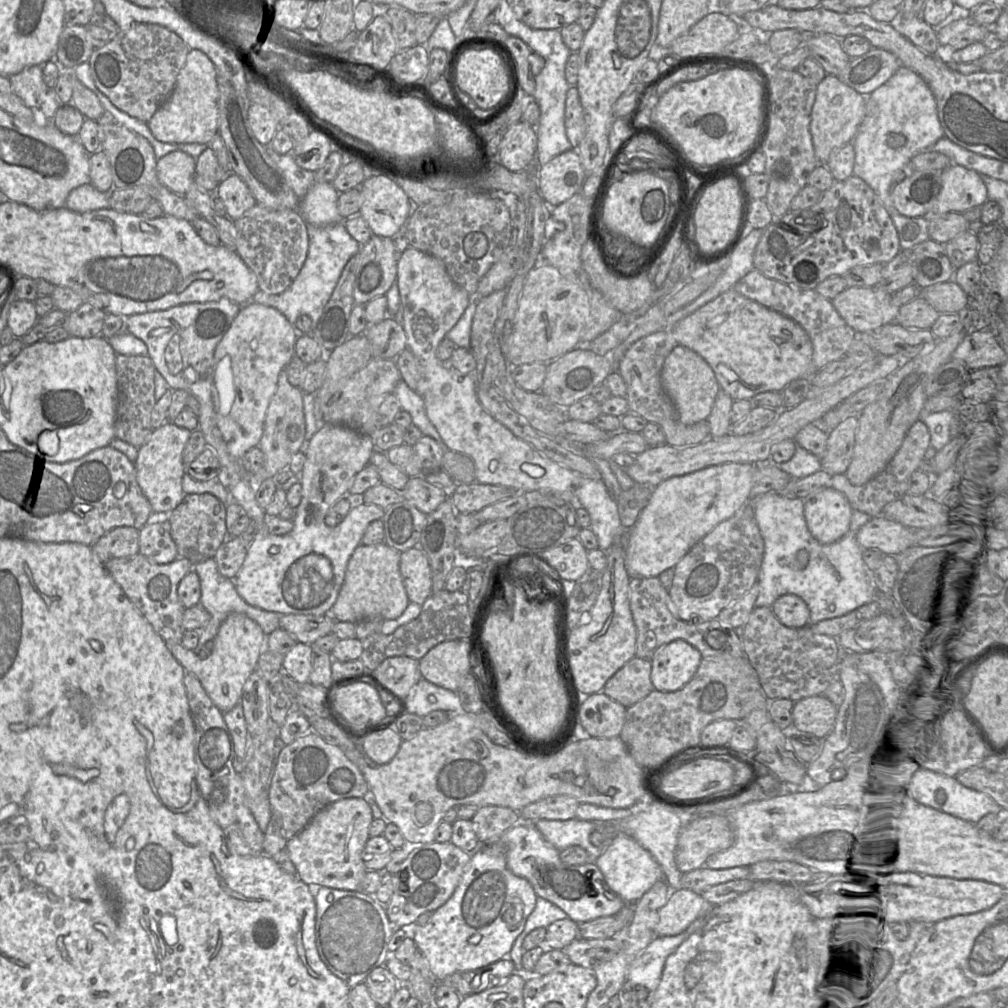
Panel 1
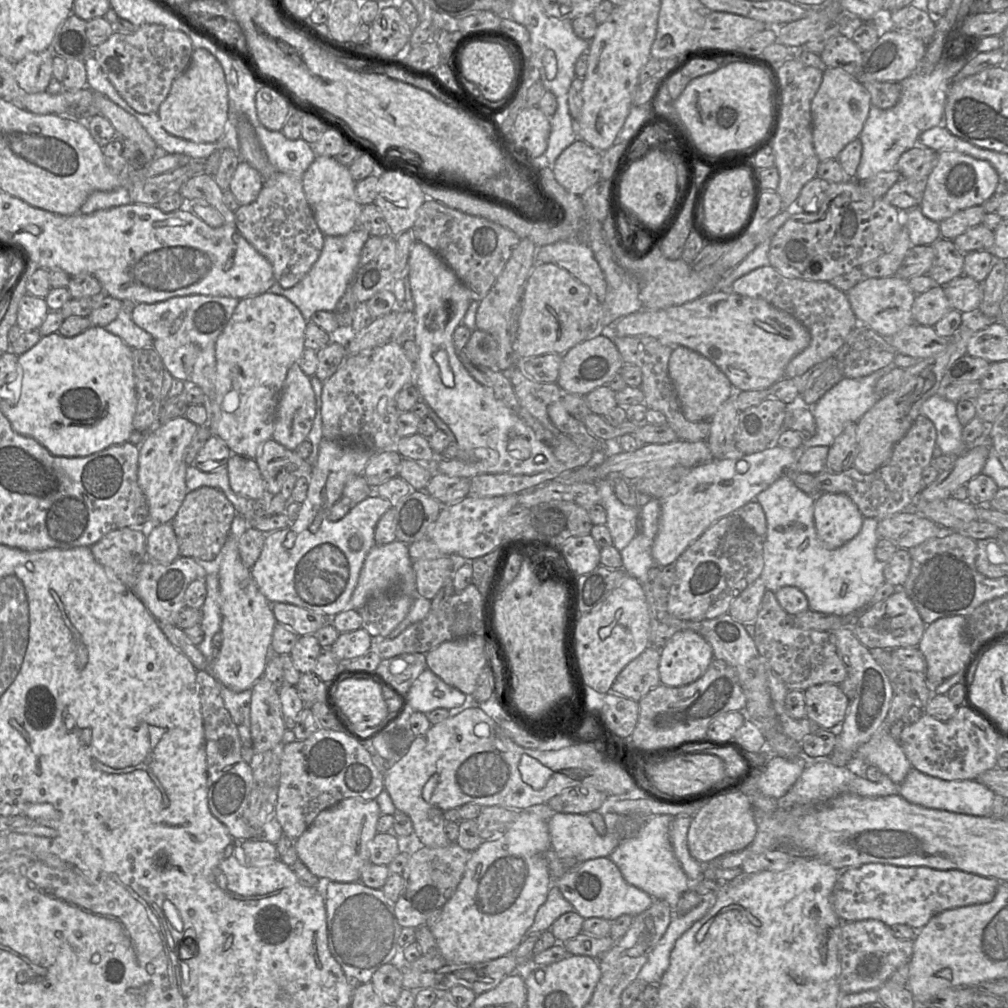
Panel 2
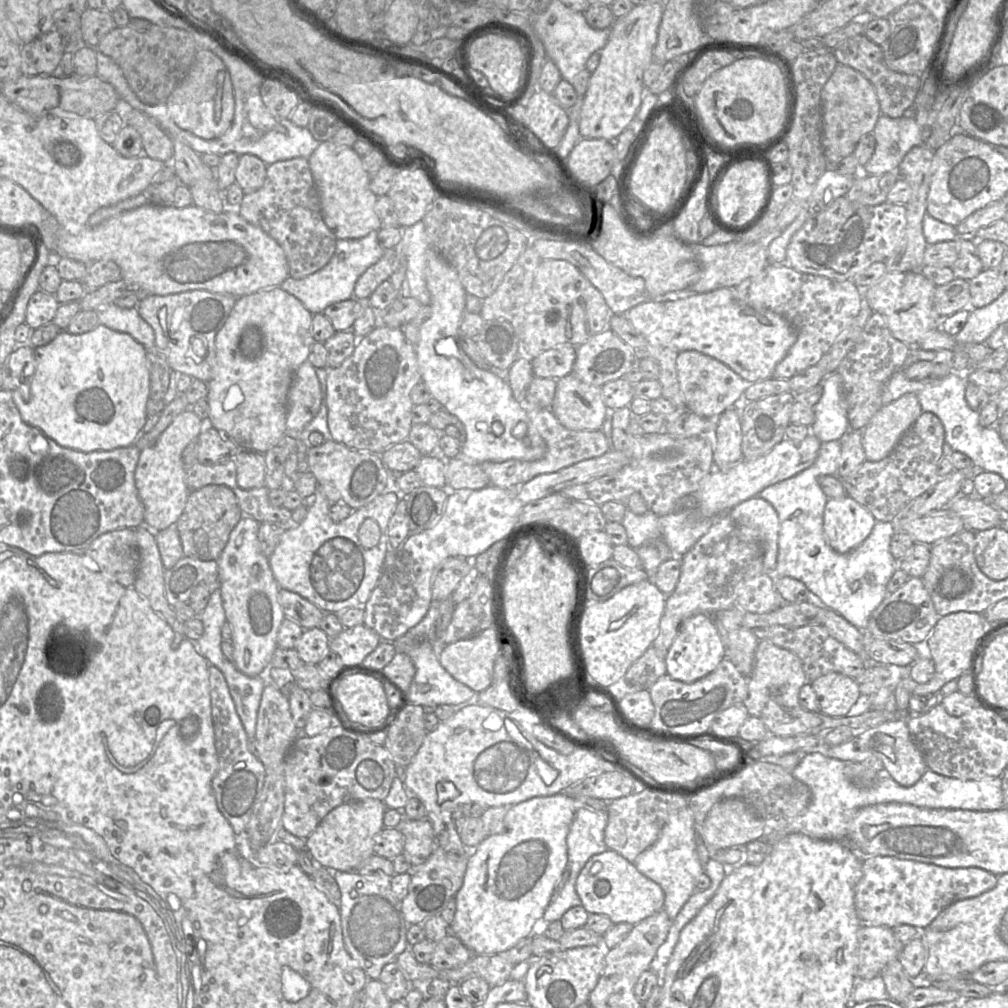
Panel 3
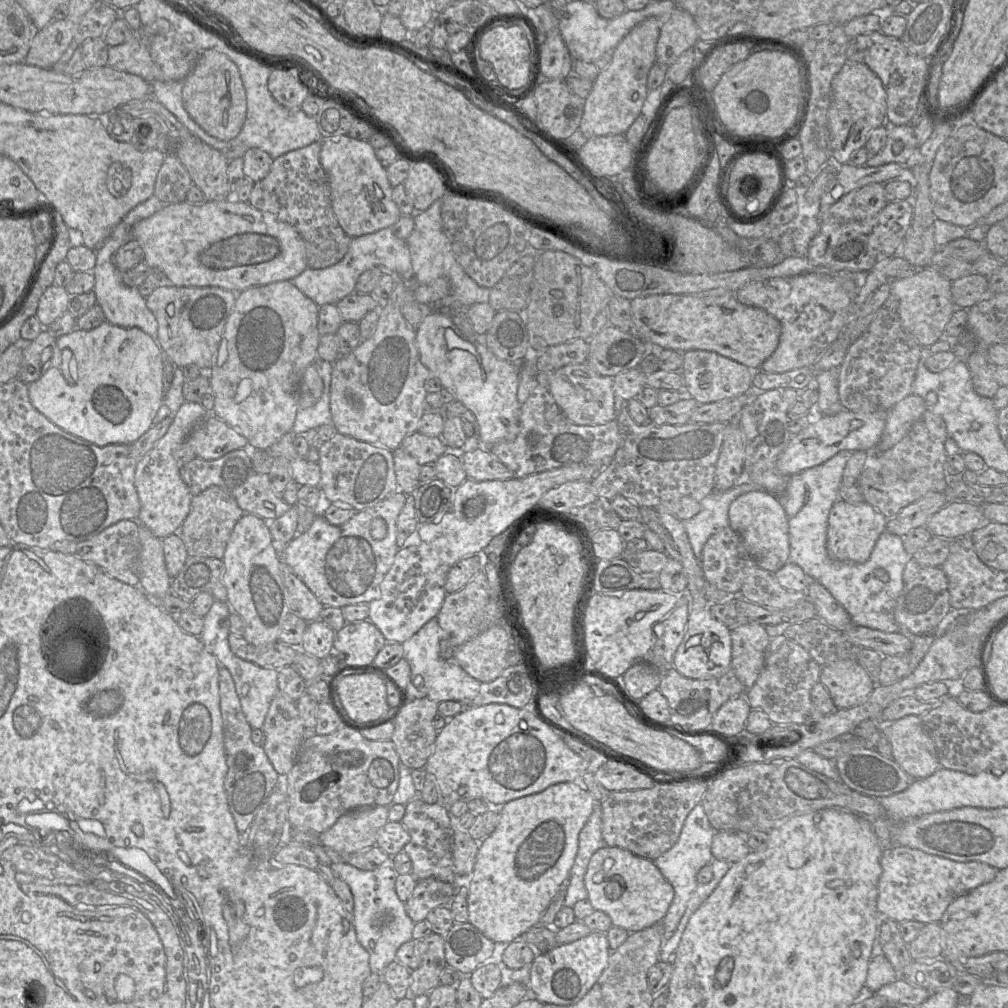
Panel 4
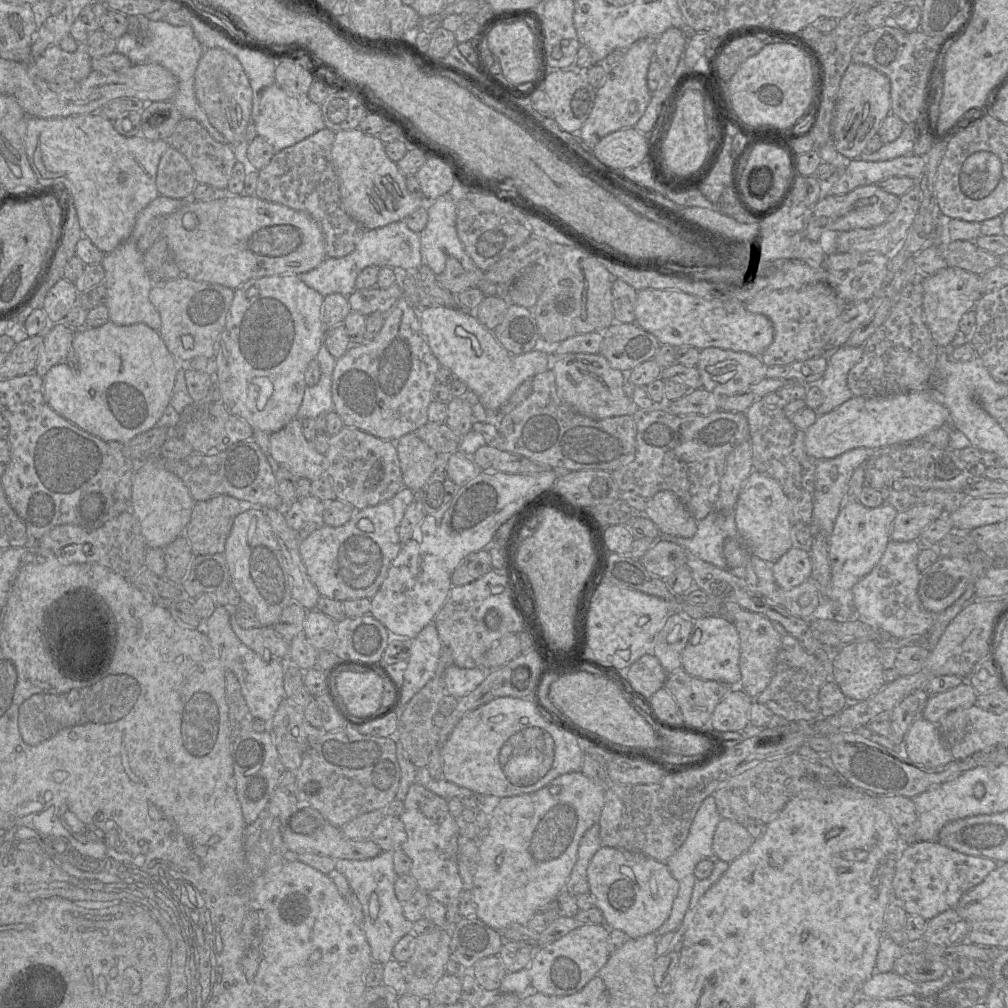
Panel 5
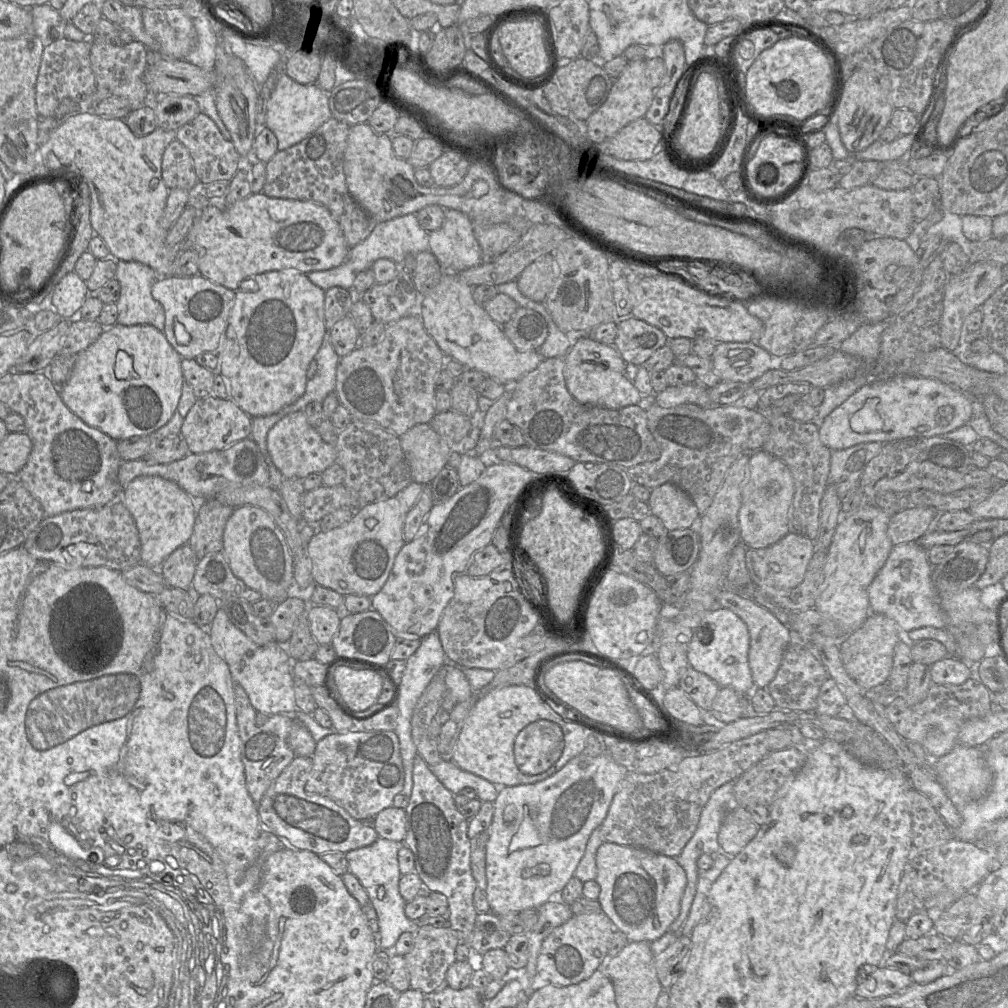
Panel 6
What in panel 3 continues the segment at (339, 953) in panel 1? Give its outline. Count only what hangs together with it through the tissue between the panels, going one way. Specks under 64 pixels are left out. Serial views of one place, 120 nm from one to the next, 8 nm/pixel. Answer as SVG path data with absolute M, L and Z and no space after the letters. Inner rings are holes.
M332 872L341 892L339 912L345 948L364 971L367 981L378 979L382 968L386 964L396 961L397 956L409 948L406 934L412 924L405 920L401 901L395 898L391 891L391 876L365 877L356 872Z

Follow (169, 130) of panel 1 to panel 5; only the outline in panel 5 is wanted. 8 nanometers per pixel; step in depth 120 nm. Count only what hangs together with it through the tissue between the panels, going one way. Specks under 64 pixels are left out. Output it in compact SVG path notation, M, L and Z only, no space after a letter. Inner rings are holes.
M221 48L204 49L194 75L194 91L196 99L210 124L224 135L231 145L238 145L243 142L251 120L253 93L241 63Z

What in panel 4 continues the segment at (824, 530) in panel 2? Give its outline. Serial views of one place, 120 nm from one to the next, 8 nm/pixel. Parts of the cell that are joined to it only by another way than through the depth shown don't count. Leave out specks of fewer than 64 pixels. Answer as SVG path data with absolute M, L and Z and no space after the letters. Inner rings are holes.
M838 499L832 506L828 517L827 551L829 556L839 562L866 562L879 539L886 530L888 519L866 502L850 504Z

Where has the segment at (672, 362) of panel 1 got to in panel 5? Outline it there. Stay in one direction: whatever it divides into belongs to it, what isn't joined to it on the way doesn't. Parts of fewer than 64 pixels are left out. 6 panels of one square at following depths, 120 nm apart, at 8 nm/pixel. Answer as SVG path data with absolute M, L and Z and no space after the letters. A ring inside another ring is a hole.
M717 347L700 350L696 365L703 387L722 397L735 395L766 377L760 356Z

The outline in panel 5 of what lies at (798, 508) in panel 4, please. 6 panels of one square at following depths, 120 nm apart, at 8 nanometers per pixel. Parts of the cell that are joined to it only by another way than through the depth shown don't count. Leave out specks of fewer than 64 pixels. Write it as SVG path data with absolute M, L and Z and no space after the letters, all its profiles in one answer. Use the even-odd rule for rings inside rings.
M855 448L830 459L818 460L815 471L815 492L813 497L813 526L816 532L831 535L835 520L845 503L849 480L853 472L864 465L873 450ZM890 540L877 565L853 587L855 618L876 628L882 634L896 639L927 634L934 623L935 615L923 607L918 596L921 573L917 569L917 558L922 548L919 541L897 542Z

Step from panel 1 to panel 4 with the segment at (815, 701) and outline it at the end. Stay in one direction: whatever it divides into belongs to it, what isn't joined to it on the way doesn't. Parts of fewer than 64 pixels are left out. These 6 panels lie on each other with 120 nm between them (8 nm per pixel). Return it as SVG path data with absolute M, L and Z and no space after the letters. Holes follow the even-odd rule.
M850 659L823 666L819 682L828 690L836 709L848 709L861 704L876 686L874 678Z

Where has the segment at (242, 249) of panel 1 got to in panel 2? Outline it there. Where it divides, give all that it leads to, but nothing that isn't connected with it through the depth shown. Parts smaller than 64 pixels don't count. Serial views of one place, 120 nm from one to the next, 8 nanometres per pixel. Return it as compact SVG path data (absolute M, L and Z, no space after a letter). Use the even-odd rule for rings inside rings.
M277 171L264 181L255 201L234 212L238 232L272 265L276 282L284 289L292 288L317 261L325 236L318 228L303 190L302 178Z

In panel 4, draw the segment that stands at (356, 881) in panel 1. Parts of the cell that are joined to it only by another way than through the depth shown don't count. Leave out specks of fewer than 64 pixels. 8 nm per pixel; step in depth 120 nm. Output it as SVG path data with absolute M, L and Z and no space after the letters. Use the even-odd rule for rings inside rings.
M387 806L351 810L328 830L318 835L325 848L339 854L350 854L376 845L378 831L388 822Z

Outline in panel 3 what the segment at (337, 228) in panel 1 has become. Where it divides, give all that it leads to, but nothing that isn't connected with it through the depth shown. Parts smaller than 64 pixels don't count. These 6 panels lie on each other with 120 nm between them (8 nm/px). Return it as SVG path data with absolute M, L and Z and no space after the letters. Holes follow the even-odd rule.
M372 231L358 239L337 239L334 254L322 269L302 279L289 276L280 287L296 297L313 315L322 313L334 303L353 298L358 278L386 253L386 250L379 244L377 233L378 231Z

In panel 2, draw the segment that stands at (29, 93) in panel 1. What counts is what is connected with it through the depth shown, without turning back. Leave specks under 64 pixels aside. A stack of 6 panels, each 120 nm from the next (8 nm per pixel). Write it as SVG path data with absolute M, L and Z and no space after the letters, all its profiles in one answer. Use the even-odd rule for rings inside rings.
M51 48L27 54L15 64L15 77L26 93L45 91L52 78L54 54Z

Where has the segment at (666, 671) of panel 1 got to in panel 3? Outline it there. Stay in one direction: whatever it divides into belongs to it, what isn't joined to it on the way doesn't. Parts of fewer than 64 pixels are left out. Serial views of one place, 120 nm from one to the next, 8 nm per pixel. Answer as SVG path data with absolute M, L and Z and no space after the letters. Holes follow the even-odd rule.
M697 613L682 624L665 654L667 674L675 680L694 682L714 671L723 658L725 647L714 617L707 613Z

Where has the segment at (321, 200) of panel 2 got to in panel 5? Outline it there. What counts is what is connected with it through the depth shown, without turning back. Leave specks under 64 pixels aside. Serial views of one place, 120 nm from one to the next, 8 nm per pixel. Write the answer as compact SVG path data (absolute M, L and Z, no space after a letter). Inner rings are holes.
M358 128L336 132L332 145L331 161L339 179L342 208L366 230L403 221L416 209L432 202L408 191L406 176L389 159L385 145L377 136L366 135Z

